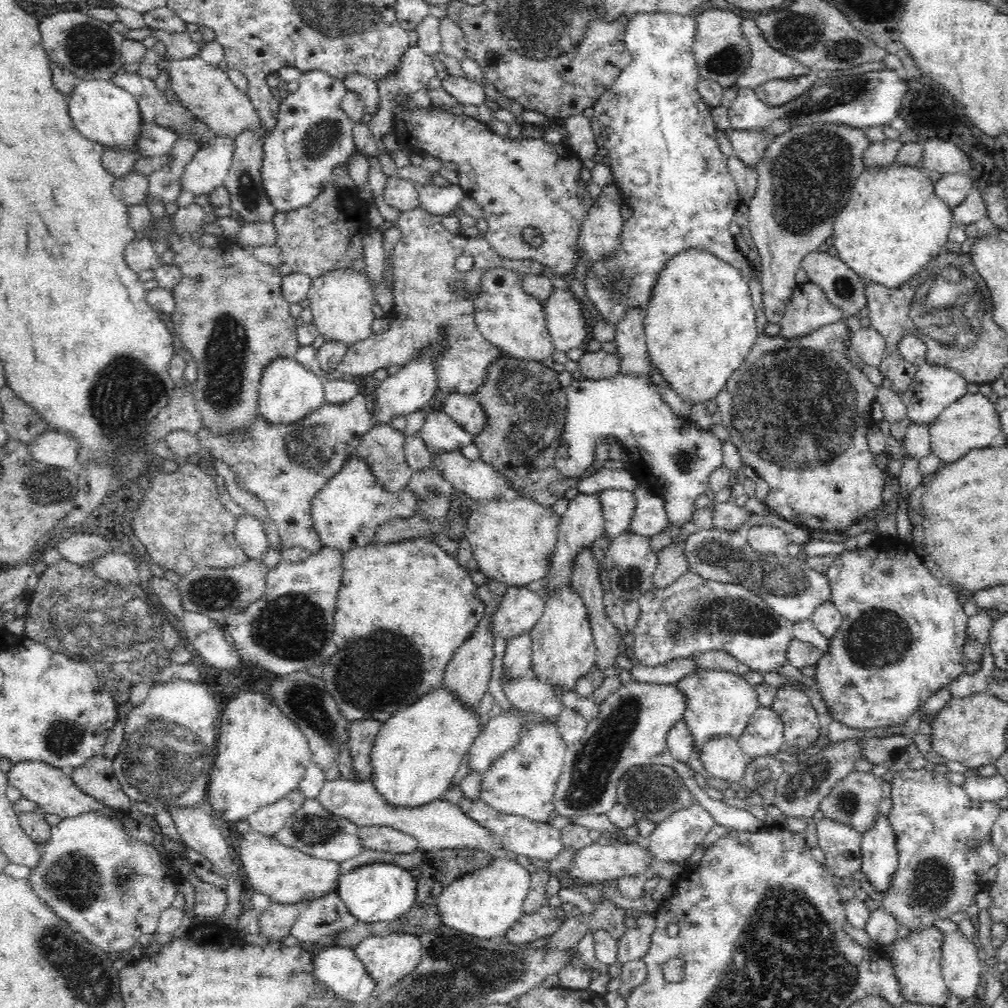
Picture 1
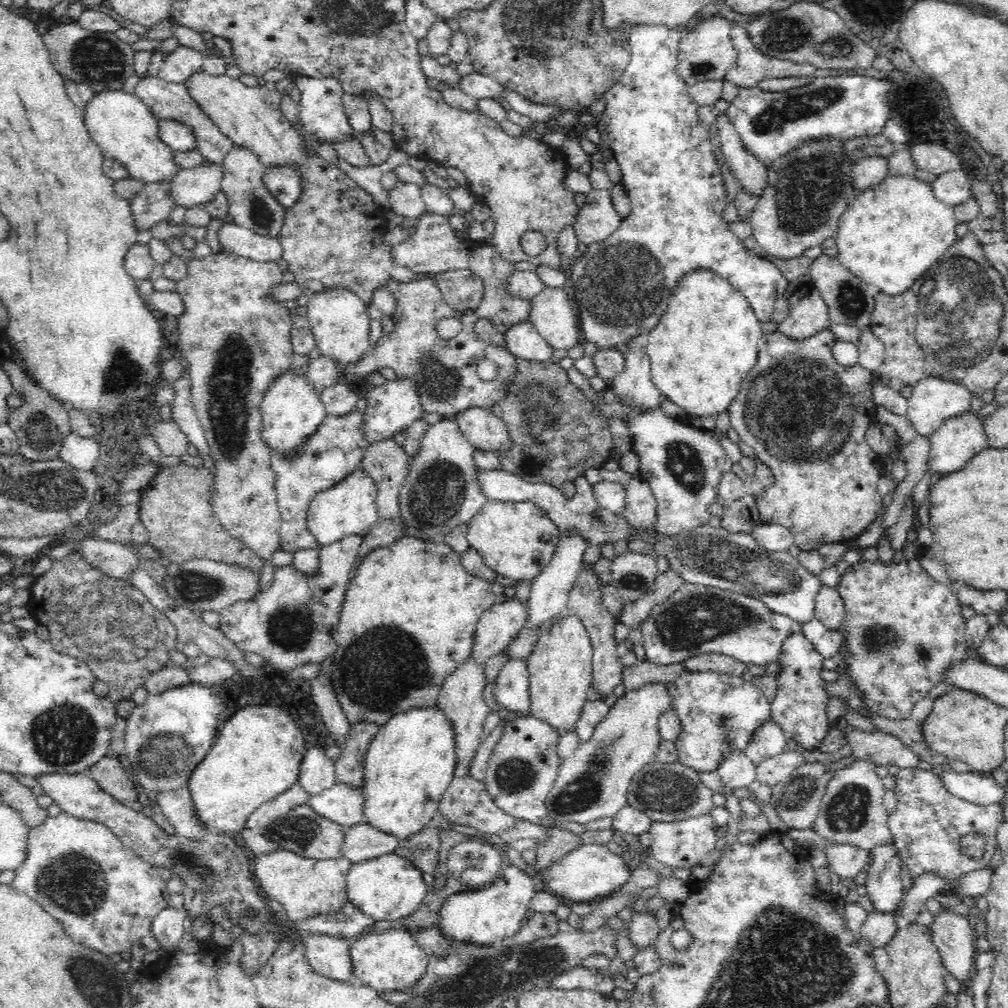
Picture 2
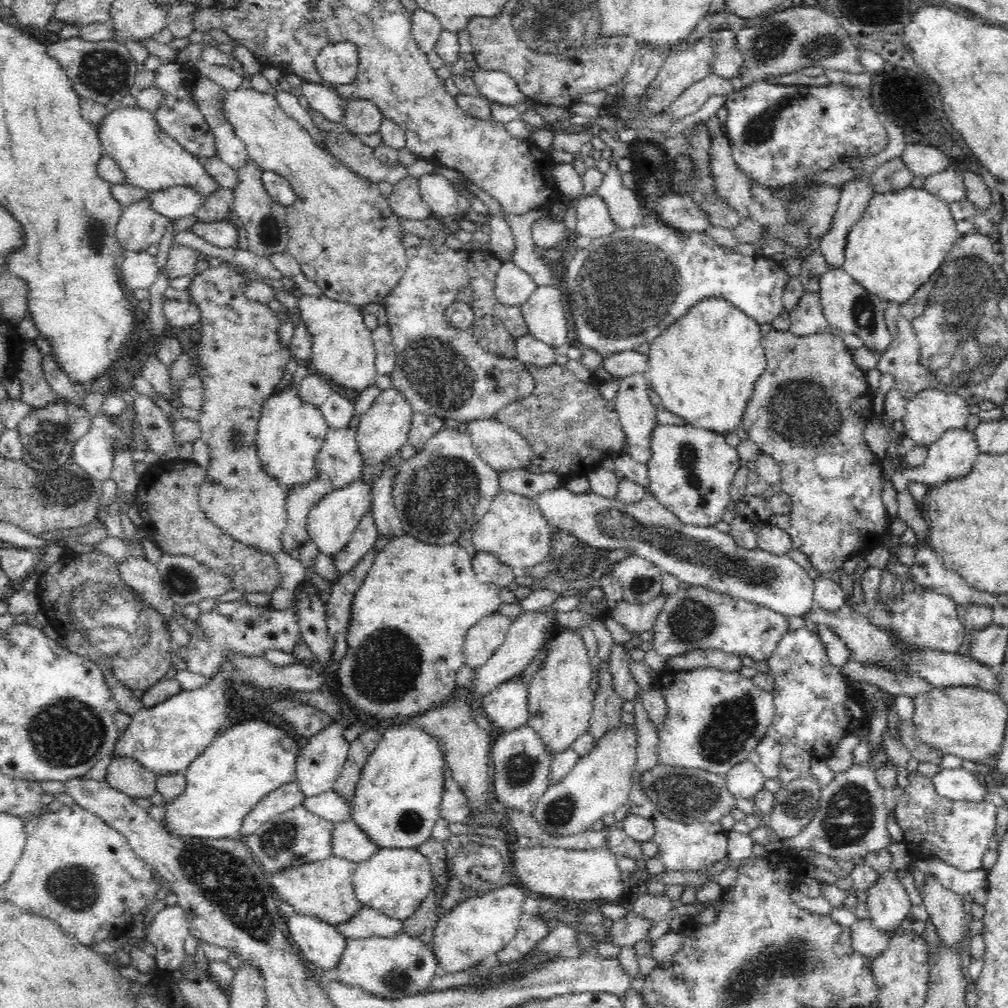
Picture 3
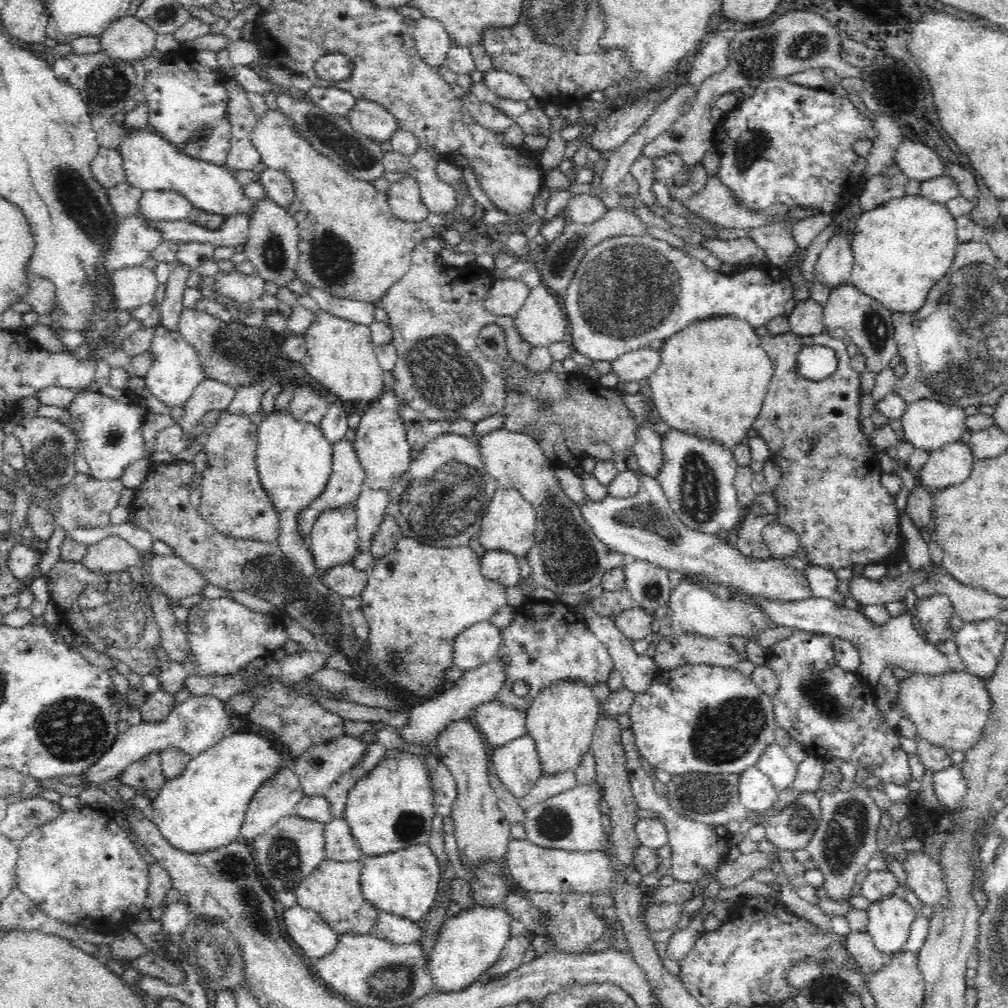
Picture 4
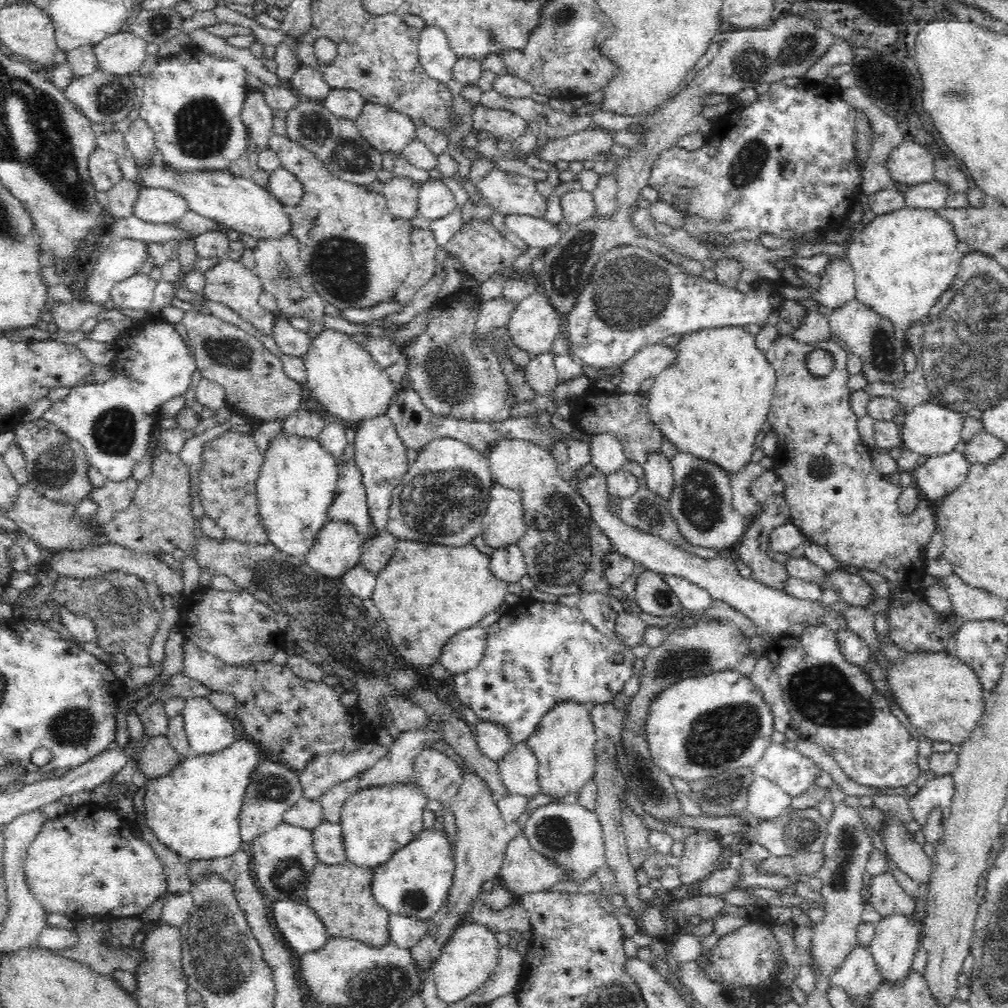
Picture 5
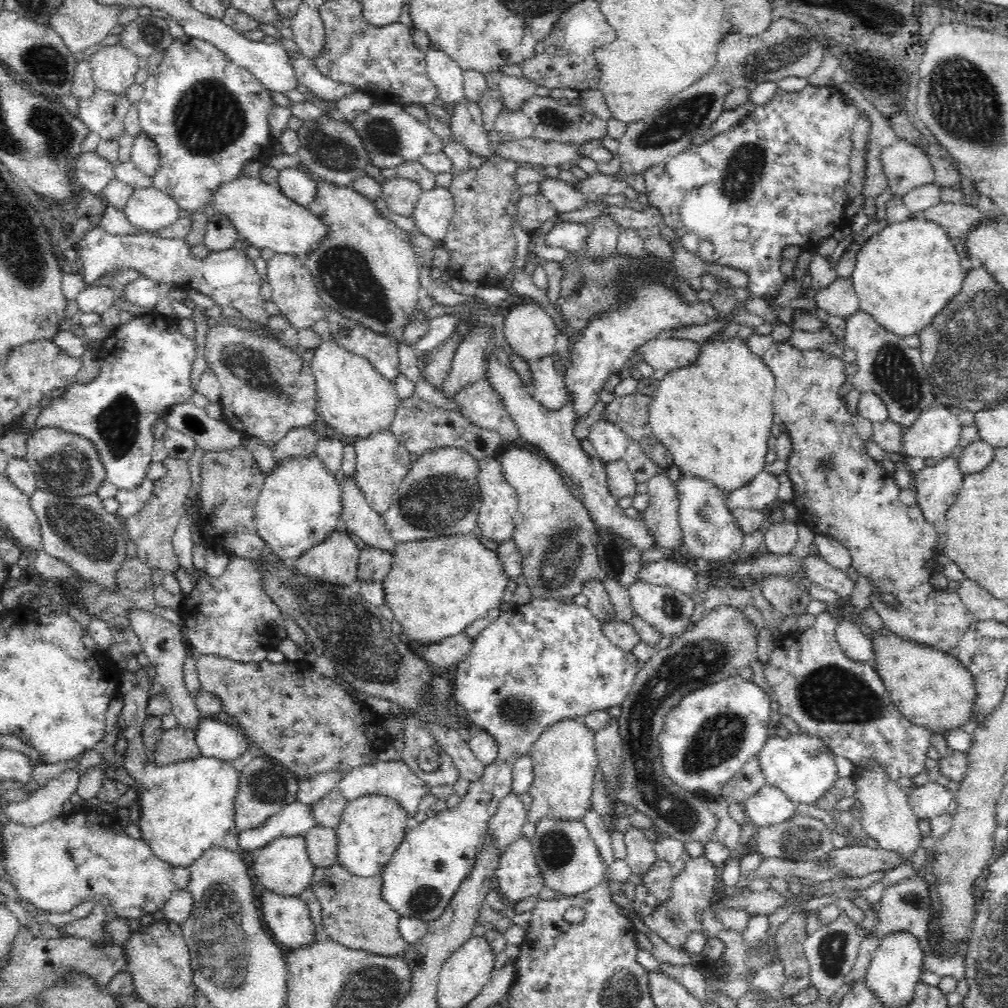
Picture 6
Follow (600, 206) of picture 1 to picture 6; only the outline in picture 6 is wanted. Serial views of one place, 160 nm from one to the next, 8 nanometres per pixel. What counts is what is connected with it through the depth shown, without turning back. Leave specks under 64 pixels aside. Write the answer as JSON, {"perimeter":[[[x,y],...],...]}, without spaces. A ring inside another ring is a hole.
{"perimeter":[[[544,178],[540,184],[540,195],[550,201],[557,212],[564,214],[584,208],[586,197],[578,195],[570,184],[557,180],[557,178]]]}

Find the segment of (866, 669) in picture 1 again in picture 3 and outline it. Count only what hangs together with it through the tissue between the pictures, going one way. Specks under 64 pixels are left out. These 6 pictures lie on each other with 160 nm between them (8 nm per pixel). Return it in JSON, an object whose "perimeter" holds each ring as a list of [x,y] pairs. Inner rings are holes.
{"perimeter":[[[868,567],[859,577],[864,599],[854,609],[864,613],[872,619],[873,624],[889,626],[897,632],[899,640],[906,640],[909,646],[920,647],[921,650],[938,650],[957,653],[966,630],[963,621],[958,618],[958,605],[951,597],[915,586],[912,592],[892,594],[890,600],[877,602],[875,596],[880,588],[882,569]]]}

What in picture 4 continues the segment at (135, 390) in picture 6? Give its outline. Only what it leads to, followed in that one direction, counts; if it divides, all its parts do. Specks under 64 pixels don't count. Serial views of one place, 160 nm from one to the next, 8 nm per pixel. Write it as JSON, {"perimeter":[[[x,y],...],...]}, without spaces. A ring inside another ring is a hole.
{"perimeter":[[[159,323],[154,327],[154,336],[150,344],[152,354],[152,366],[146,374],[146,390],[150,396],[158,398],[169,407],[183,407],[192,396],[193,390],[205,378],[199,354],[193,346],[180,334],[180,331],[172,329]],[[78,391],[65,410],[70,419],[67,428],[78,438],[89,474],[94,479],[119,479],[128,466],[145,459],[142,426],[150,408],[146,406],[144,396],[132,392],[128,394],[128,402],[120,402],[114,395],[99,391]]]}

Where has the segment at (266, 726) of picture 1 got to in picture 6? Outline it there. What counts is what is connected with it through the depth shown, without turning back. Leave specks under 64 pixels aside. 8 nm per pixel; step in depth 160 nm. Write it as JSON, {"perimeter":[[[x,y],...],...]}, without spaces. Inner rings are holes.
{"perimeter":[[[144,666],[136,672],[122,671],[120,679],[117,681],[119,694],[125,699],[123,712],[118,717],[117,736],[127,740],[123,766],[130,777],[134,779],[136,795],[139,796],[141,839],[160,860],[171,864],[173,867],[189,867],[195,860],[198,860],[198,857],[202,856],[203,852],[214,845],[224,845],[228,849],[240,850],[238,846],[239,832],[235,827],[234,820],[234,799],[235,792],[238,790],[240,771],[235,762],[222,762],[202,755],[201,758],[195,760],[161,766],[147,759],[147,750],[143,744],[143,730],[148,718],[147,707],[152,684],[148,670]]]}

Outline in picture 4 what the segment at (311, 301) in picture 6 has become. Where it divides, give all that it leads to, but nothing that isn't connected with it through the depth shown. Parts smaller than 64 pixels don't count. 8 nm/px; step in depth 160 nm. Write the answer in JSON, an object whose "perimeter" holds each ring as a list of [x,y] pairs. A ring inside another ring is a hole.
{"perimeter":[[[264,198],[255,202],[257,214],[250,218],[250,234],[244,244],[244,252],[254,267],[255,274],[265,282],[272,282],[279,290],[288,288],[296,280],[299,266],[300,234],[298,224],[286,209],[277,206],[271,199]]]}

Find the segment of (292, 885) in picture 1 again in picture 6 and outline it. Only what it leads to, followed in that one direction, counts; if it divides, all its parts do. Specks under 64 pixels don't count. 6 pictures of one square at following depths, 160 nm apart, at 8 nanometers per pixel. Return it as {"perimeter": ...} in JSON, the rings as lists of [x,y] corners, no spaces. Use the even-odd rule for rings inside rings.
{"perimeter":[[[338,863],[329,867],[317,868],[313,872],[311,888],[321,903],[324,935],[333,941],[339,942],[352,950],[362,950],[377,954],[378,956],[391,956],[400,958],[409,948],[409,942],[400,933],[399,922],[401,915],[382,896],[382,875],[362,878],[350,874]]]}

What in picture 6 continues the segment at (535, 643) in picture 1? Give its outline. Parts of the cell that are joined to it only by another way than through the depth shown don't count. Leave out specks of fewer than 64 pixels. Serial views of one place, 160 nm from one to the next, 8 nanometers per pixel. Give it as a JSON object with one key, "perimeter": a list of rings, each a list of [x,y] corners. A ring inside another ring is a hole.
{"perimeter":[[[562,720],[542,733],[527,754],[532,758],[535,775],[527,790],[532,796],[527,819],[535,825],[544,818],[559,822],[583,822],[586,812],[593,810],[590,794],[595,782],[595,771],[599,767],[595,732],[584,726],[582,720]]]}

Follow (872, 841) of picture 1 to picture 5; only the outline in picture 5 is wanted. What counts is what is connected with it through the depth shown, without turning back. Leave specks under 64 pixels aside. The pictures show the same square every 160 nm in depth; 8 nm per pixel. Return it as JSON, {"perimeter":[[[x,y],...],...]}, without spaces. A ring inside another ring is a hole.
{"perimeter":[[[899,915],[884,918],[875,926],[876,936],[868,949],[875,960],[878,974],[882,977],[883,982],[889,986],[902,986],[912,972],[914,956],[918,952],[918,948],[921,947],[920,932],[914,926],[913,919]]]}

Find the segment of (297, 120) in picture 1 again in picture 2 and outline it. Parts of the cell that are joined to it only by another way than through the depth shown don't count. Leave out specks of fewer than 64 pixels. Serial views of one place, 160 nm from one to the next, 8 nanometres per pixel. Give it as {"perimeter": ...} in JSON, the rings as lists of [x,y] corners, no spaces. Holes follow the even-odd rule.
{"perimeter":[[[334,75],[323,76],[319,78],[310,78],[309,76],[298,76],[295,79],[296,88],[301,92],[301,98],[298,106],[298,131],[304,135],[307,146],[311,146],[312,138],[325,144],[334,145],[337,142],[348,140],[353,136],[354,130],[349,123],[348,115],[345,113],[343,101],[342,81]],[[268,167],[264,174],[263,184],[274,199],[286,209],[294,206],[302,194],[298,173],[286,167]]]}

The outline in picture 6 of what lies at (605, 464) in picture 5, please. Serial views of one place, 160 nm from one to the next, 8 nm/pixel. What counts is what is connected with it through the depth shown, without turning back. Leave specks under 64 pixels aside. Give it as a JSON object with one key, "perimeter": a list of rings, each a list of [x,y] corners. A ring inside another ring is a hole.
{"perimeter":[[[605,418],[592,424],[587,438],[592,441],[598,458],[602,459],[603,463],[622,458],[631,443],[630,438],[620,426]]]}

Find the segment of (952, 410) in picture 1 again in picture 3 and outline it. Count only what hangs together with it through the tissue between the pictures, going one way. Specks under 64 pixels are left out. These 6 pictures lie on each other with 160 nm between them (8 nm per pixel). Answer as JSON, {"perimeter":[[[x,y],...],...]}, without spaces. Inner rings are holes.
{"perimeter":[[[968,429],[947,431],[940,439],[930,444],[924,464],[911,469],[903,465],[902,468],[887,467],[887,476],[892,481],[897,493],[904,492],[907,486],[913,482],[921,482],[929,487],[938,486],[950,480],[966,476],[974,468],[979,453],[974,432],[970,432]]]}

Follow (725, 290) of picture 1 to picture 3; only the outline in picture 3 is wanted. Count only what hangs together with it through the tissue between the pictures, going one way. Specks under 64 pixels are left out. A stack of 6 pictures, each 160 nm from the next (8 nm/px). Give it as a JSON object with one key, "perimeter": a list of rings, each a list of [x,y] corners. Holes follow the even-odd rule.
{"perimeter":[[[709,299],[690,308],[689,312],[686,312],[686,315],[682,318],[678,318],[674,324],[666,327],[666,330],[662,332],[658,338],[650,342],[648,357],[650,357],[650,368],[648,372],[645,372],[644,375],[649,381],[649,388],[654,390],[658,396],[660,396],[660,406],[664,406],[670,414],[682,418],[686,424],[695,428],[702,428],[706,431],[714,432],[718,435],[733,434],[736,428],[740,428],[742,420],[744,420],[744,414],[746,412],[746,406],[754,394],[754,384],[758,382],[762,372],[766,370],[767,360],[764,347],[762,346],[762,337],[760,333],[760,324],[758,324],[755,319],[751,319],[749,316],[743,314],[742,311],[737,310],[731,306],[730,303],[722,299]]]}

